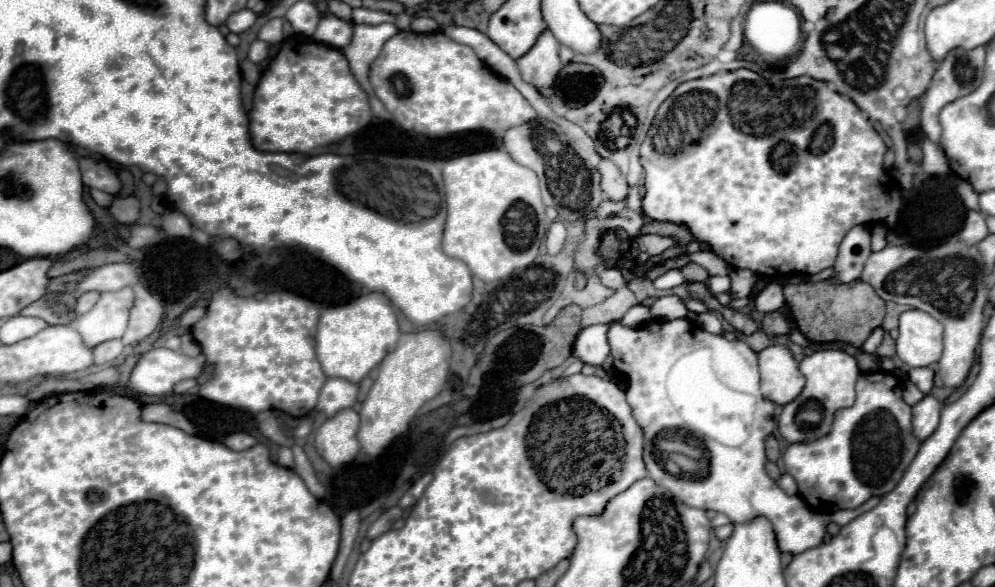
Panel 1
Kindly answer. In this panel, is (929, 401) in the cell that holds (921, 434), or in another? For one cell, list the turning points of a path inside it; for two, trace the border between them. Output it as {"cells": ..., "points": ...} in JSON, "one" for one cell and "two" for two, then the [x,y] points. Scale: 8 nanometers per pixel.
{"cells":"one","points":[[934,416]]}

